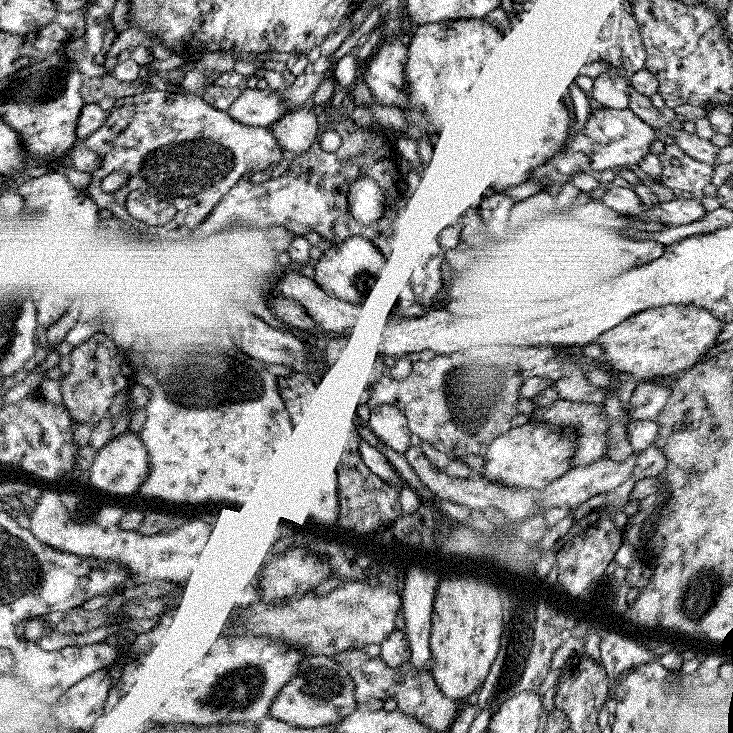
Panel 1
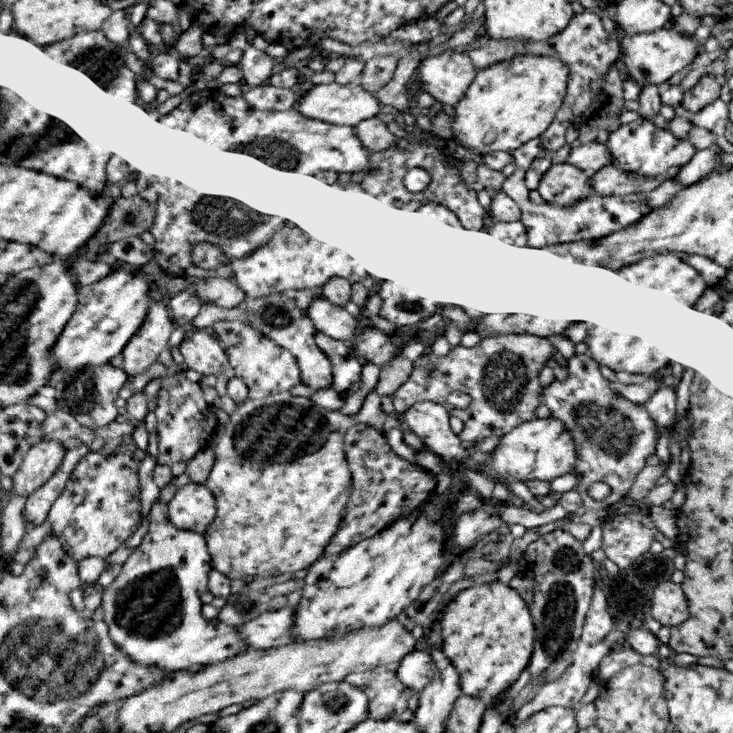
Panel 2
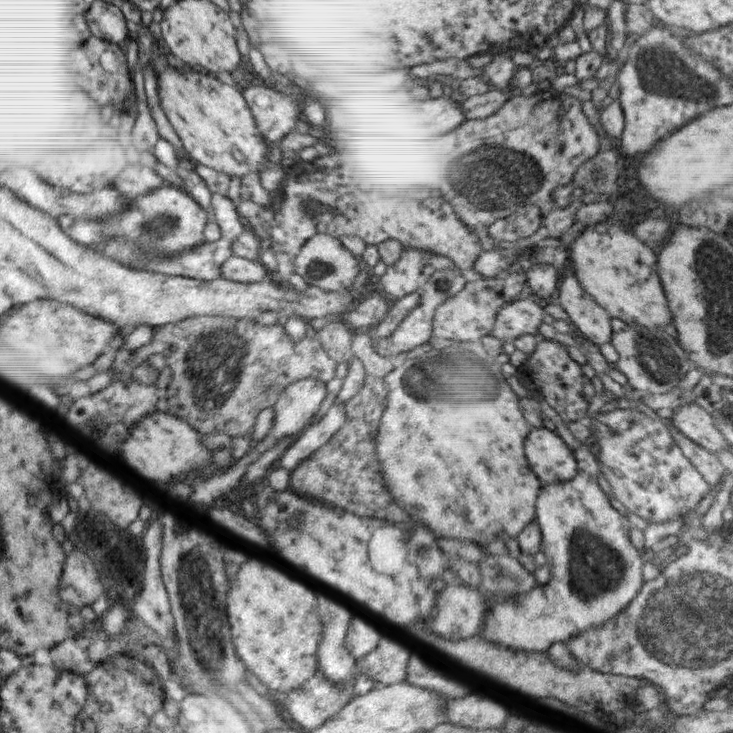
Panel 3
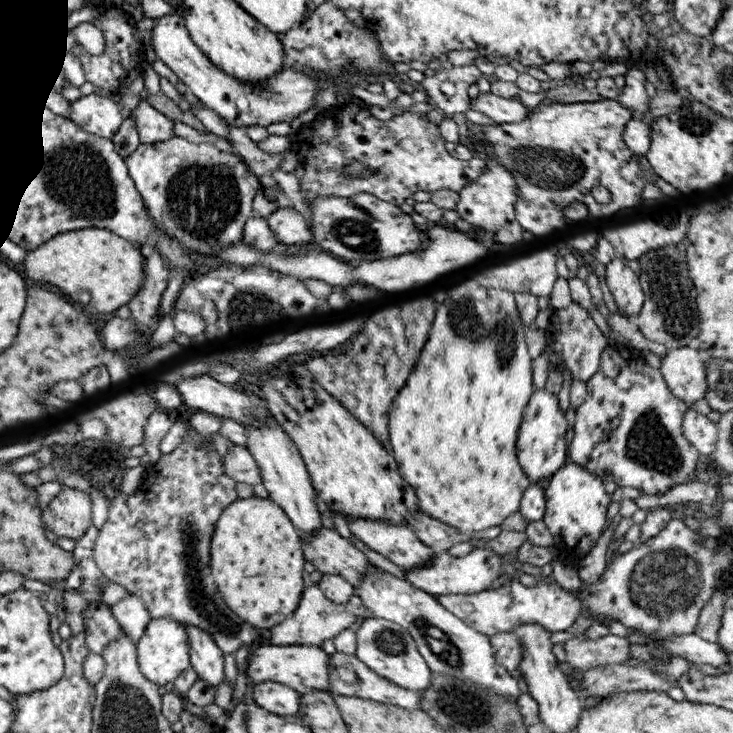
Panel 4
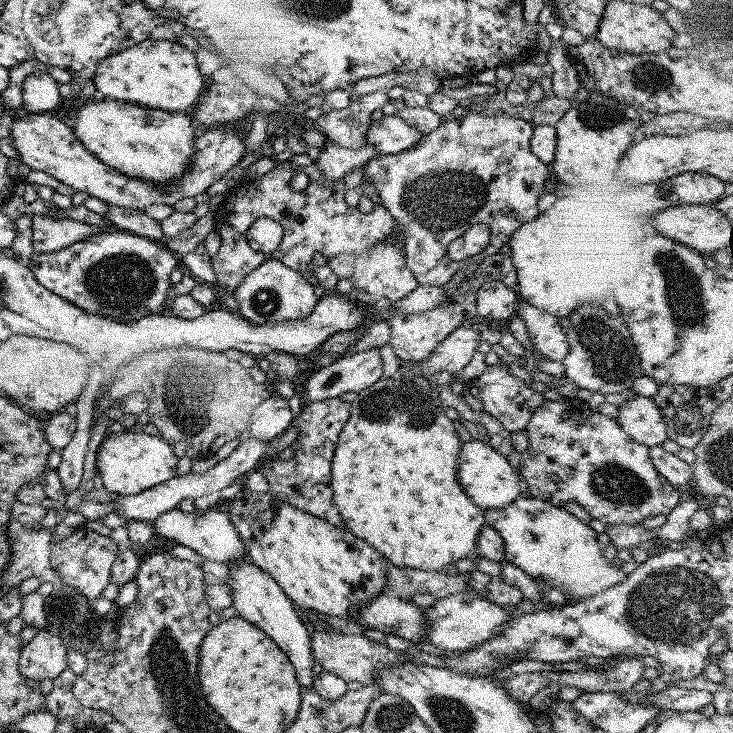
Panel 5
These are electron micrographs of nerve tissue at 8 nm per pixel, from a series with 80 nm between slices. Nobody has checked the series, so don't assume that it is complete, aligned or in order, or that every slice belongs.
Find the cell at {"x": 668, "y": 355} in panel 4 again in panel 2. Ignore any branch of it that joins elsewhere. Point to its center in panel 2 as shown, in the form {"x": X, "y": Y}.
{"x": 49, "y": 455}

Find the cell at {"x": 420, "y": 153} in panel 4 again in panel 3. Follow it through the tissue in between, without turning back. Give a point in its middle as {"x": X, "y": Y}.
{"x": 427, "y": 226}

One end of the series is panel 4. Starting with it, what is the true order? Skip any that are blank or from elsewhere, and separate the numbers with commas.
4, 5, 1, 3, 2

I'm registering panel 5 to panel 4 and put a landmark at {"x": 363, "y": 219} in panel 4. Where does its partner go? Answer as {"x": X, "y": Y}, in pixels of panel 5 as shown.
{"x": 271, "y": 288}

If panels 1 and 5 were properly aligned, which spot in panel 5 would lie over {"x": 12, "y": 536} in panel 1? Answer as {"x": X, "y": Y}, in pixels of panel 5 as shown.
{"x": 645, "y": 580}

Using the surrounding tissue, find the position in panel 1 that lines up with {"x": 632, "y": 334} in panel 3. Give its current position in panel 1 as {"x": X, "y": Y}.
{"x": 17, "y": 306}

